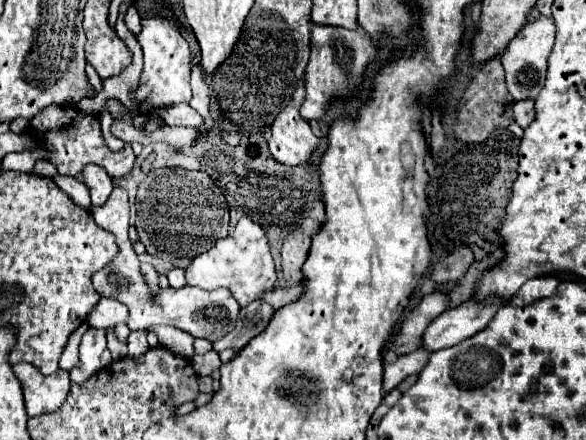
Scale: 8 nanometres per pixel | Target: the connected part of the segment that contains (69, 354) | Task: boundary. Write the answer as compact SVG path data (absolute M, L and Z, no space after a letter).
M82 323L82 325L70 335L68 345L66 345L66 349L64 349L62 357L60 357L60 363L58 363L58 367L60 367L62 371L70 373L72 367L78 367L78 365L80 365L80 359L78 359L78 345L80 345L80 339L82 339L82 335L84 335L86 329L88 329L88 324Z

